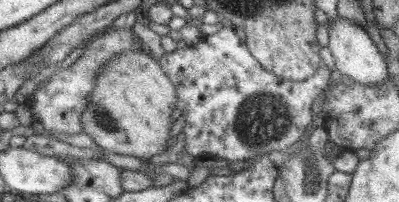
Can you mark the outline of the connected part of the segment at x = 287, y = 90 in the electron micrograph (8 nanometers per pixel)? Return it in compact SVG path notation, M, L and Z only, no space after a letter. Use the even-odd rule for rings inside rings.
M226 23L216 33L203 36L195 45L165 53L160 63L176 84L180 96L178 108L185 120L183 130L186 152L198 159L222 158L228 162L249 161L275 150L283 152L297 142L305 129L312 124L314 115L311 113L311 104L328 86L330 72L324 65L303 81L281 79L257 62L244 41L235 35L233 27Z

